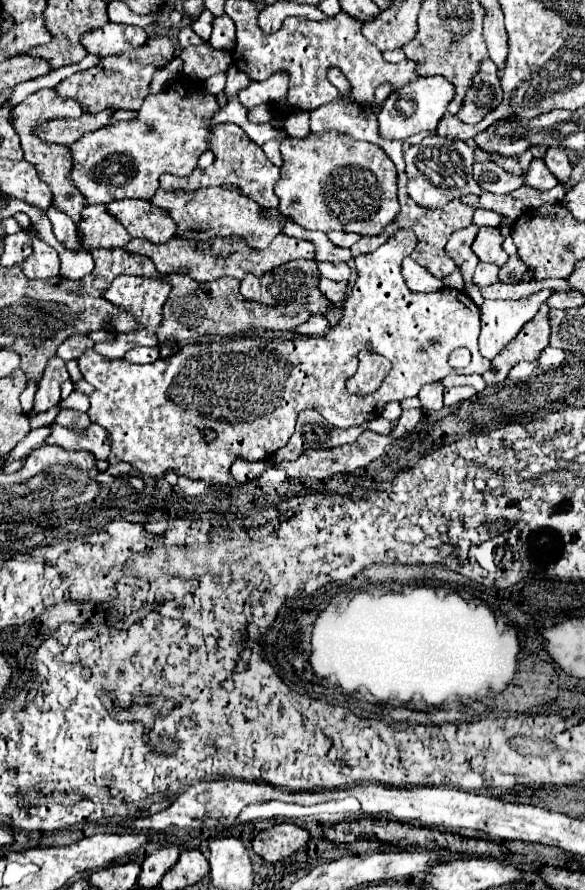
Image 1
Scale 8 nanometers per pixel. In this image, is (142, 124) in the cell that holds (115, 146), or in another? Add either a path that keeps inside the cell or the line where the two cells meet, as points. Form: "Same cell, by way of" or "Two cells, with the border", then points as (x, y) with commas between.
Same cell, by way of (133, 141)

